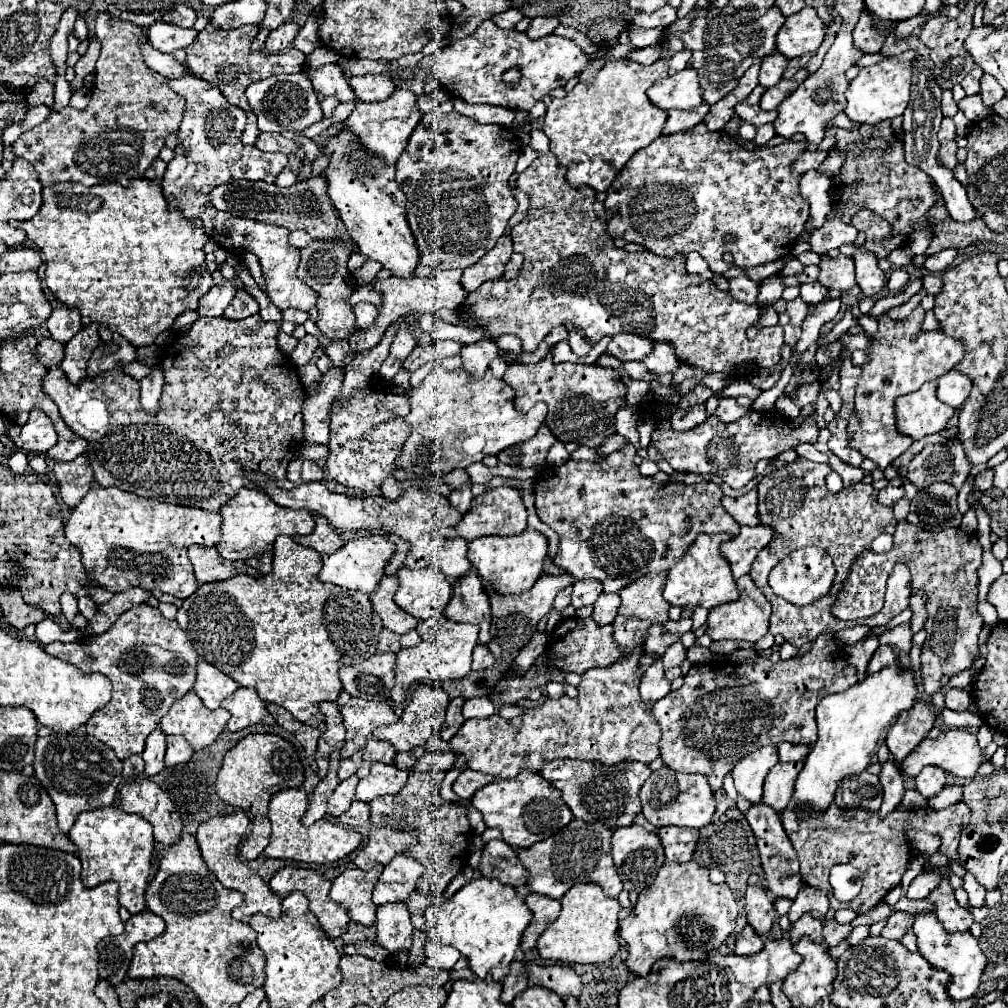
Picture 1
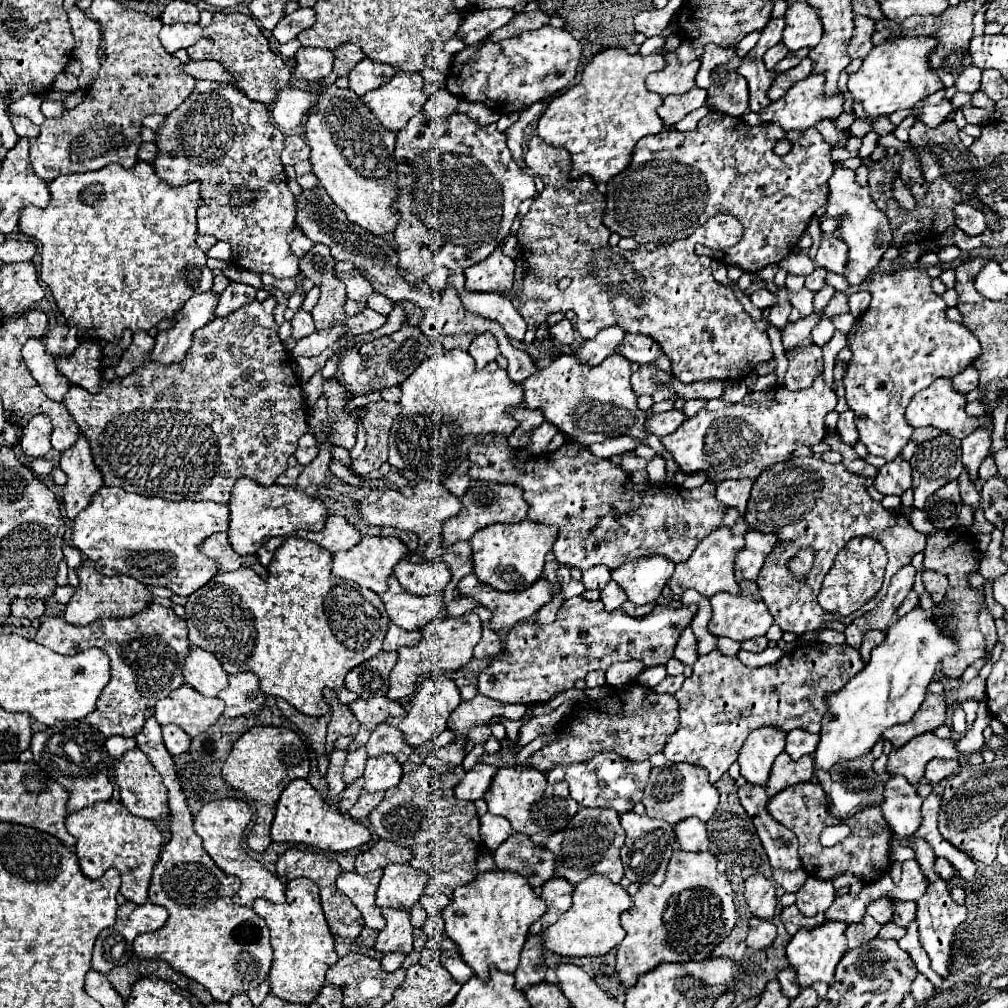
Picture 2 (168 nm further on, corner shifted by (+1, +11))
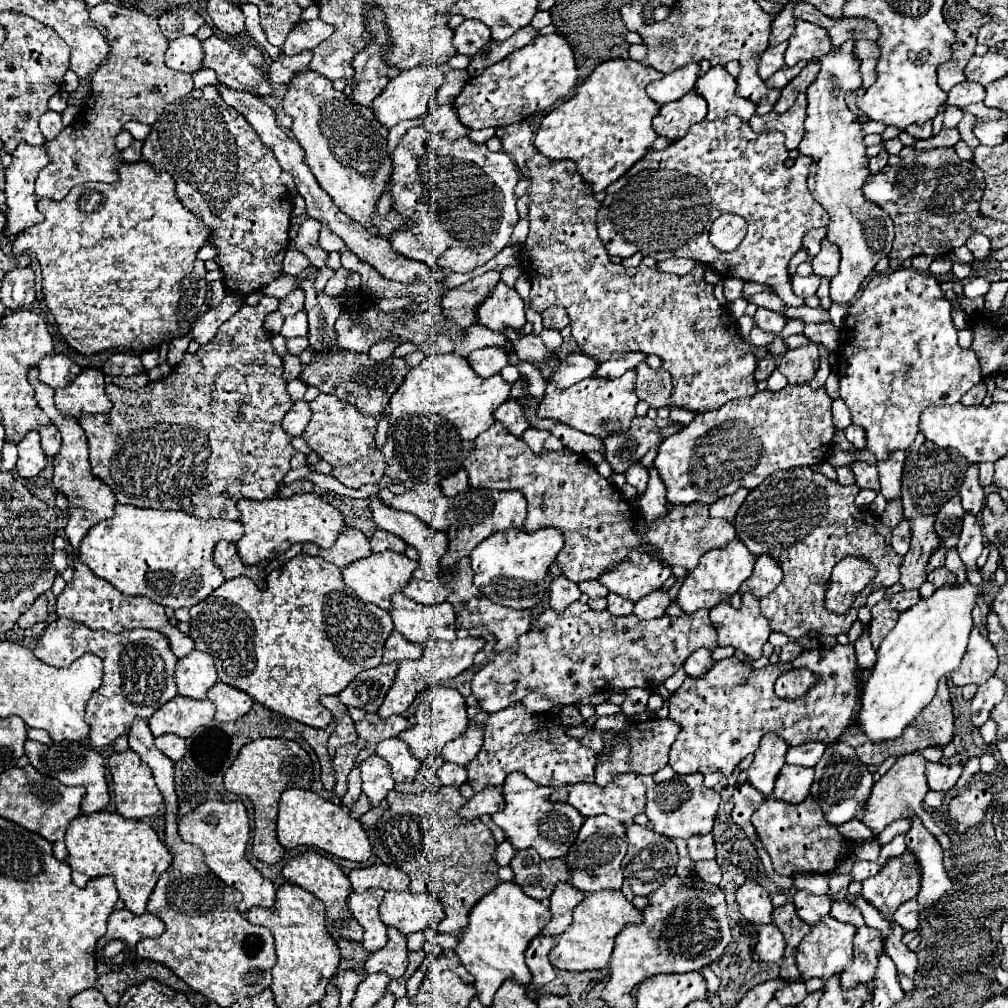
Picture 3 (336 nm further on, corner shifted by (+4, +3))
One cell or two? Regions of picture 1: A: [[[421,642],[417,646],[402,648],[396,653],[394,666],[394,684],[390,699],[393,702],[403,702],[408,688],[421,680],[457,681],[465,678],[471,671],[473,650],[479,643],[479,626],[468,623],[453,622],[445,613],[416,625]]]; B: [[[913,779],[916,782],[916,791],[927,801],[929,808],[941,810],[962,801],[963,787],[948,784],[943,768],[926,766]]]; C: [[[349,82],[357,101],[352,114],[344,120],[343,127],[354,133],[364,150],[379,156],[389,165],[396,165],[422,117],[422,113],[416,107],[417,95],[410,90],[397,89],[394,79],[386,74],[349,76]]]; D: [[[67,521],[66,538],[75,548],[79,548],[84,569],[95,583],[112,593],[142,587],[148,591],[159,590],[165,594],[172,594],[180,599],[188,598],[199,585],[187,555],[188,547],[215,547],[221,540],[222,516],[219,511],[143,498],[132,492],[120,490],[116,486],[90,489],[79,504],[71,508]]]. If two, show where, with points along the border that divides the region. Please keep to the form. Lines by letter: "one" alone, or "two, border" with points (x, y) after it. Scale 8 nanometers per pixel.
A: one
B: two, border (947, 783), (936, 795), (932, 795), (926, 800)
C: two, border (397, 89), (382, 101), (357, 101)
D: one

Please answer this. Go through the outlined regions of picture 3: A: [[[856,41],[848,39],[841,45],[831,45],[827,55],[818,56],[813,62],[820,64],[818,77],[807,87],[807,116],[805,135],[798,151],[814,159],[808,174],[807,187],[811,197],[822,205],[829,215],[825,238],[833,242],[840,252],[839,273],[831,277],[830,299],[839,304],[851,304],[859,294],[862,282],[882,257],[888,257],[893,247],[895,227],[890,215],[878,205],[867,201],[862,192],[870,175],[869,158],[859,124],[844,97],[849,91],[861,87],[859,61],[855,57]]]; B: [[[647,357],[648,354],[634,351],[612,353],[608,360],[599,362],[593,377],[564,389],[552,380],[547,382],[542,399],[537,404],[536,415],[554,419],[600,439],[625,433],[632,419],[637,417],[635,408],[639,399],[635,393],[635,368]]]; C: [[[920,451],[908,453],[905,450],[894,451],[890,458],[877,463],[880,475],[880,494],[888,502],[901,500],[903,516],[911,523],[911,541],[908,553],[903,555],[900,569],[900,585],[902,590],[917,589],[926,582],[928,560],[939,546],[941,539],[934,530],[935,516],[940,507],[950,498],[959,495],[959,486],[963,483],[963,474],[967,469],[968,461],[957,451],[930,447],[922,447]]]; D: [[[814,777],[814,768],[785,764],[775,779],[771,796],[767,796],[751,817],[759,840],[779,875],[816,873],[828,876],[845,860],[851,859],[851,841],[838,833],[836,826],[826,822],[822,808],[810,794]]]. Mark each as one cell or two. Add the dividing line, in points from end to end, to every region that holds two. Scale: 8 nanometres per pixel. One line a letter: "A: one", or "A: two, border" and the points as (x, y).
A: one
B: two, border (634, 368), (629, 368), (617, 377), (593, 377)
C: two, border (907, 452), (900, 480), (901, 499)
D: two, border (809, 794), (799, 802), (794, 803), (775, 799), (771, 795)

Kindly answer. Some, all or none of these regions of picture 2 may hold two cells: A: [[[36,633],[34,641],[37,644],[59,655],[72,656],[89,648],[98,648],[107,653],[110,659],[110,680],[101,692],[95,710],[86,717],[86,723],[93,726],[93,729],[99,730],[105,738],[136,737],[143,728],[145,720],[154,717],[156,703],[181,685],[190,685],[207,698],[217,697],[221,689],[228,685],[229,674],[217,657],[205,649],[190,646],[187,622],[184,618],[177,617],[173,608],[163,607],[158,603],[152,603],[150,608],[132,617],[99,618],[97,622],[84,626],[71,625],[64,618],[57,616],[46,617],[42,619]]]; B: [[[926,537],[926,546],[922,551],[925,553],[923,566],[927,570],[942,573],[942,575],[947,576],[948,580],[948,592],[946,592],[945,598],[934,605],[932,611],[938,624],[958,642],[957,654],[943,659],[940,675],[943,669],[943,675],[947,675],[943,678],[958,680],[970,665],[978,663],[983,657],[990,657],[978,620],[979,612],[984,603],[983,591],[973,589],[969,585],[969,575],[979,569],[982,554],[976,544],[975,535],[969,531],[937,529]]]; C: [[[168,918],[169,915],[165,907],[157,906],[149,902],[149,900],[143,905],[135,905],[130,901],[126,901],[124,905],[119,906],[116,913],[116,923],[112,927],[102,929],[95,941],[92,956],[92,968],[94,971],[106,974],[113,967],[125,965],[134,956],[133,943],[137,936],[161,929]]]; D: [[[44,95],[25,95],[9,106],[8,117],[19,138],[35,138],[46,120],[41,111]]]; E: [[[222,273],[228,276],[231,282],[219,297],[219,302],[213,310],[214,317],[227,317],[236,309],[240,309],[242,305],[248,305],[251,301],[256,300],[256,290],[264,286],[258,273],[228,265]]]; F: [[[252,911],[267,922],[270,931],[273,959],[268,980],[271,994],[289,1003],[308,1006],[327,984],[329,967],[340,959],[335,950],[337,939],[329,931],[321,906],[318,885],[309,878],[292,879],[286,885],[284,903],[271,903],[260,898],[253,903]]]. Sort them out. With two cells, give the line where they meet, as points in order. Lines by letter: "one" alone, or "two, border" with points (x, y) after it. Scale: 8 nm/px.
A: two, border (190, 646), (182, 667), (184, 683)
B: one
C: one
D: two, border (9, 111), (26, 116), (39, 126)
E: two, border (231, 282), (236, 281), (250, 284), (256, 289)
F: one

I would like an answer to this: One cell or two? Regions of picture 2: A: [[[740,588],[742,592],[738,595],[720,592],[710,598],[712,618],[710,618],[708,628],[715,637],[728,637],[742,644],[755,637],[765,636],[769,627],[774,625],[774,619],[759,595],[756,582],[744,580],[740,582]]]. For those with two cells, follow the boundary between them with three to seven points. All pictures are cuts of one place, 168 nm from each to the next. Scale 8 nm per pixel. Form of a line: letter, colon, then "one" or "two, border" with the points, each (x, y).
A: one

